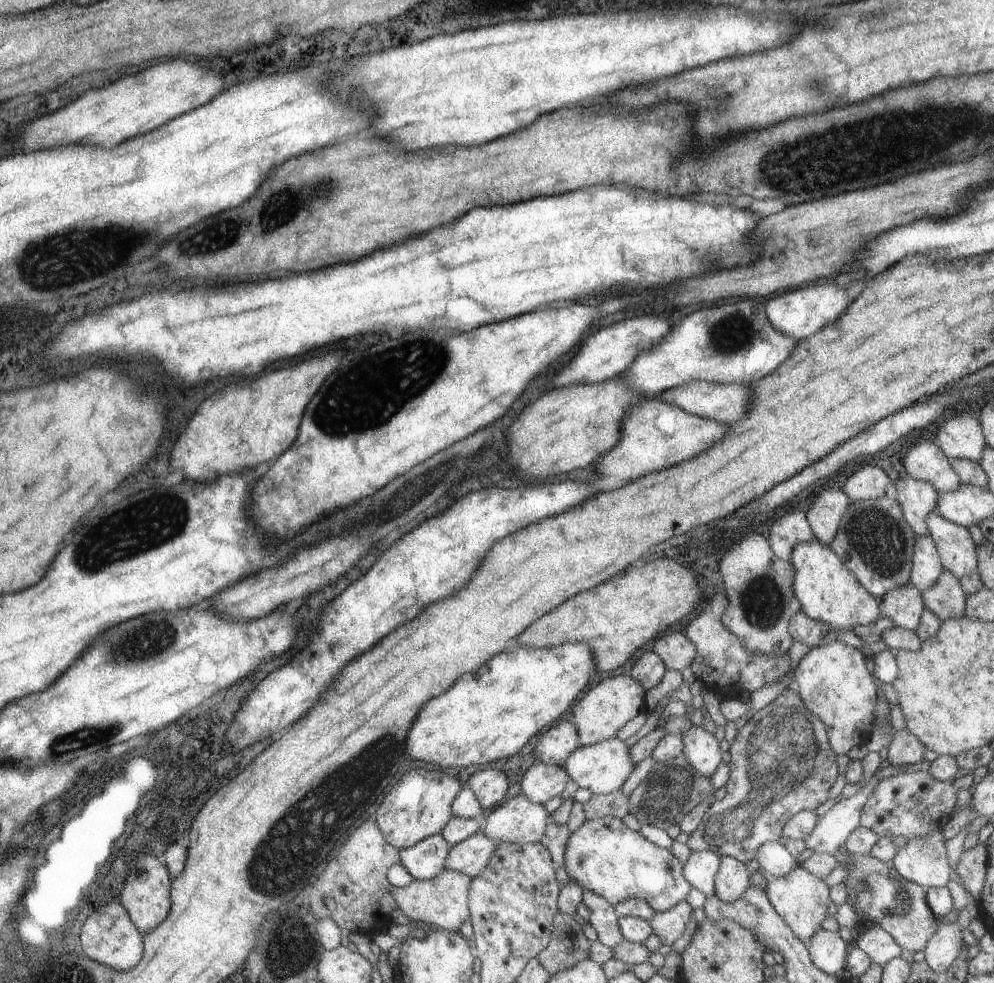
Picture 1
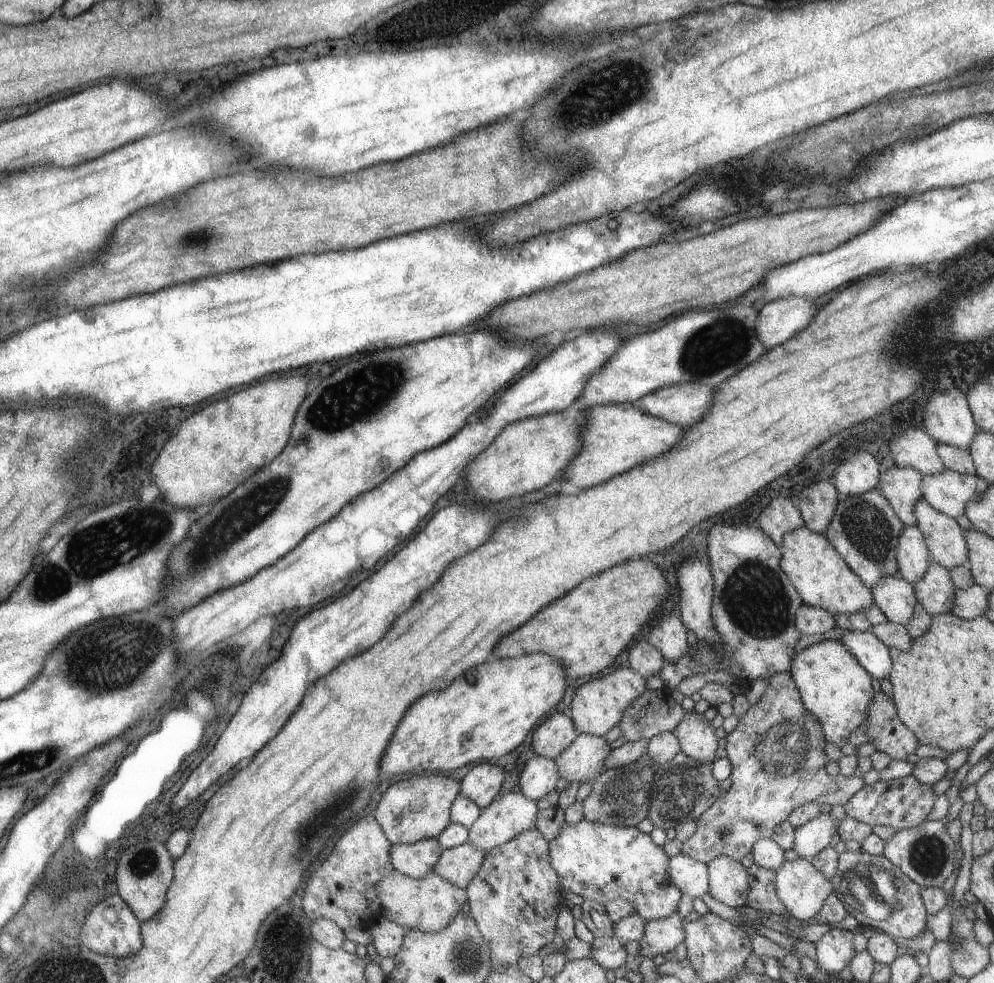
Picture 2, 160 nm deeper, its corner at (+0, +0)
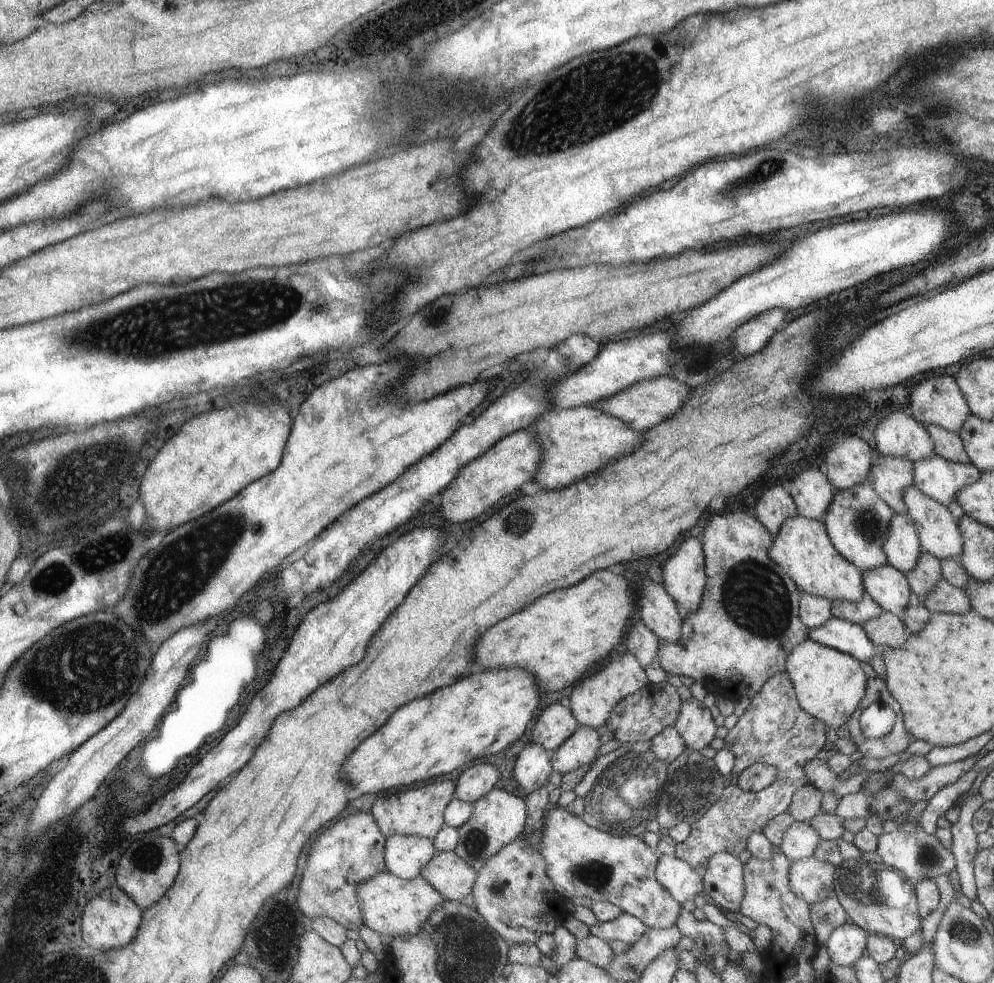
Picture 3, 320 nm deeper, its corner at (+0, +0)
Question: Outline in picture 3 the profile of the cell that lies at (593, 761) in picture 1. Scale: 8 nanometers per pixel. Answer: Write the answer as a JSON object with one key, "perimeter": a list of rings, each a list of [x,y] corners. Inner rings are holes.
{"perimeter":[[[579,725],[579,728],[564,740],[554,751],[550,752],[552,769],[559,774],[578,769],[595,760],[597,749],[601,745],[601,730]]]}

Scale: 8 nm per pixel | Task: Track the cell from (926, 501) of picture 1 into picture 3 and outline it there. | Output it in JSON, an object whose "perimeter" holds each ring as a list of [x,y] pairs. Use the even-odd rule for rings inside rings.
{"perimeter":[[[875,453],[869,469],[868,481],[885,504],[894,513],[905,513],[902,492],[913,485],[914,465],[907,457],[894,457]]]}

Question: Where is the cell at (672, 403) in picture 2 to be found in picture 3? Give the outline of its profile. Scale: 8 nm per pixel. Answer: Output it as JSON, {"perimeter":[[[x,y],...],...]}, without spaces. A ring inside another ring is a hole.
{"perimeter":[[[656,376],[634,382],[613,396],[608,396],[606,399],[595,401],[594,404],[587,406],[594,406],[597,411],[622,420],[629,428],[641,433],[671,416],[683,404],[690,390],[687,385],[681,385],[675,379]]]}

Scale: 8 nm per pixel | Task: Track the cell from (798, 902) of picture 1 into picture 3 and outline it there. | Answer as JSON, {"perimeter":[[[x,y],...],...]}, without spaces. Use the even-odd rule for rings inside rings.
{"perimeter":[[[813,855],[791,861],[787,876],[790,889],[807,904],[833,897],[833,870],[834,865]]]}

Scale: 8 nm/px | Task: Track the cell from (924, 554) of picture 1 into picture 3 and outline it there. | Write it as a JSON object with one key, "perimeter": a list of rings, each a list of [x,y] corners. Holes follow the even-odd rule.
{"perimeter":[[[894,513],[888,524],[887,534],[882,546],[886,562],[906,574],[914,568],[918,556],[922,554],[914,521],[905,513]]]}

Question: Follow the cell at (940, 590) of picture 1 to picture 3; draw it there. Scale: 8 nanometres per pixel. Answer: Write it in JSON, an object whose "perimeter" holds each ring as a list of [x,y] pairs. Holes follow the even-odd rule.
{"perimeter":[[[925,552],[918,556],[914,568],[906,573],[910,591],[919,598],[923,598],[941,578],[939,558]]]}

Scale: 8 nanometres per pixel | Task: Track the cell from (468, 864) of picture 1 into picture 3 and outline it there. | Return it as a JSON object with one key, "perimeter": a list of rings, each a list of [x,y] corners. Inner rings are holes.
{"perimeter":[[[435,851],[419,875],[438,889],[445,899],[461,901],[470,893],[476,872],[455,851]]]}

